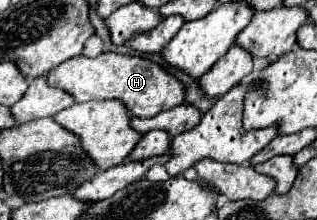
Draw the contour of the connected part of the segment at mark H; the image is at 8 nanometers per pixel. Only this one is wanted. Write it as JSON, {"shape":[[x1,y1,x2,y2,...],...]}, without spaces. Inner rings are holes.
{"shape":[[102,53,94,59,78,55,52,69,46,77,46,83,52,87,62,87,74,97,76,103,92,99,120,99,134,117,154,117,184,101,184,85,176,77,168,75,154,61,136,55]]}

